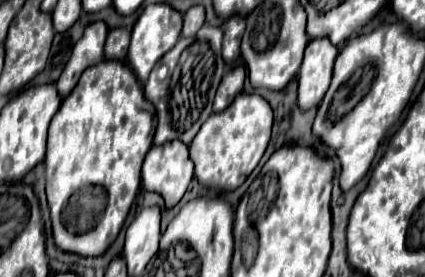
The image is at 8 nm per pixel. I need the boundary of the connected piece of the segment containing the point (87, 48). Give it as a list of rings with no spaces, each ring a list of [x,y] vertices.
[[[93,22],[91,26],[85,28],[83,38],[75,44],[69,62],[55,84],[61,98],[67,98],[71,94],[85,68],[95,66],[103,60],[105,38],[107,38],[107,26],[103,22]]]

